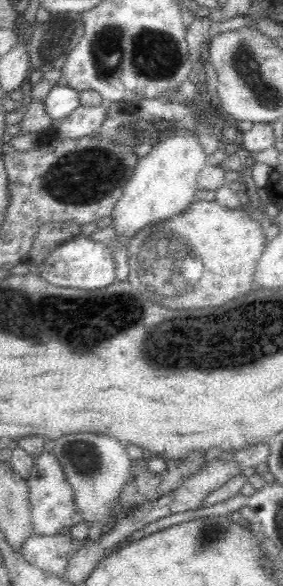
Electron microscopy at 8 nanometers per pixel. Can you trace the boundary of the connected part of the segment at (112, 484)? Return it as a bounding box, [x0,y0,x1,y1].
[54,433,133,528]

